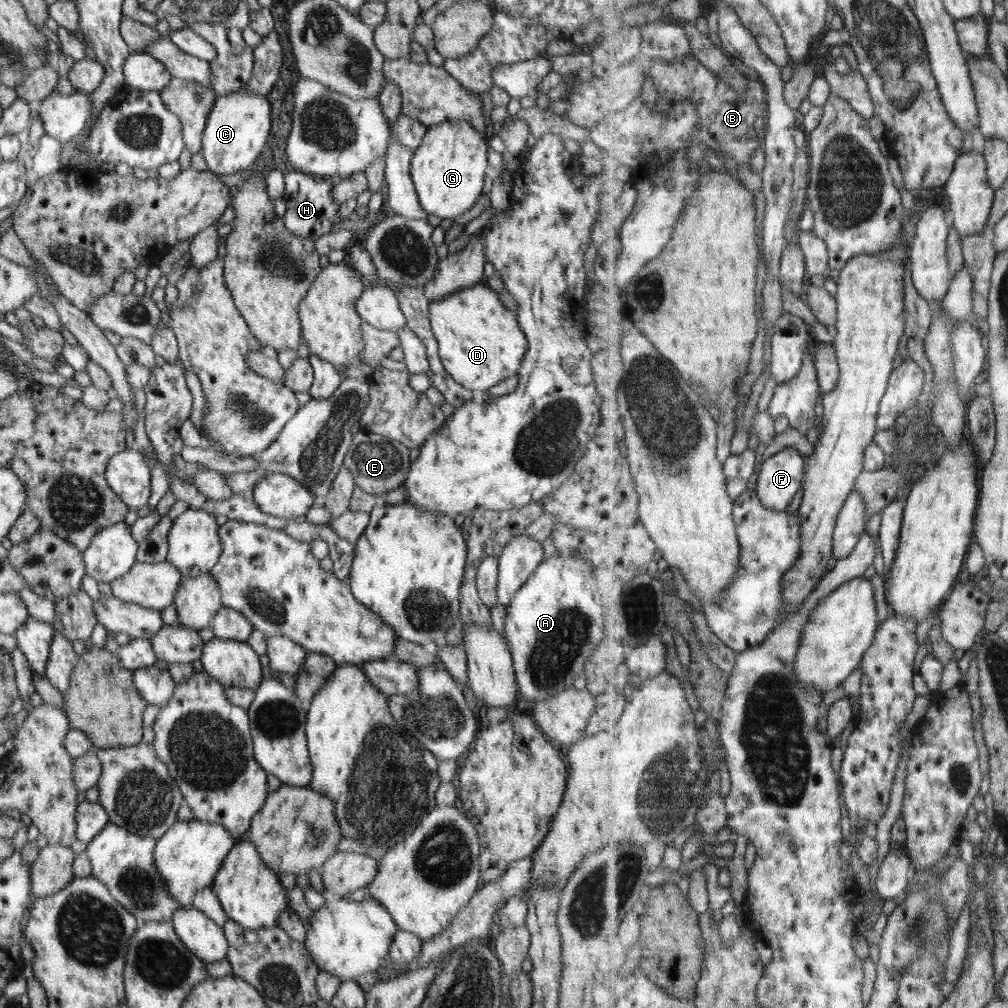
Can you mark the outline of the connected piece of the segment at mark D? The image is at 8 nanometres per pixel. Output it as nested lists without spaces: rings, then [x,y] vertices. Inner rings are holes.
[[[480,280],[474,286],[443,296],[437,301],[431,302],[428,311],[433,335],[439,344],[441,363],[460,386],[464,386],[466,390],[472,390],[472,392],[479,390],[486,393],[496,384],[504,382],[505,378],[517,374],[528,341],[518,324],[517,314],[504,306],[500,300],[500,293],[492,290],[488,283],[484,284]]]

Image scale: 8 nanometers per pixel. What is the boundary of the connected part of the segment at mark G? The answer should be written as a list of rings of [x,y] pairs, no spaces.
[[[448,120],[439,125],[428,127],[423,141],[413,151],[411,158],[411,179],[418,196],[418,200],[427,214],[434,214],[438,218],[454,219],[470,210],[474,204],[482,199],[484,176],[488,170],[488,140],[483,133],[479,133],[465,120]]]

